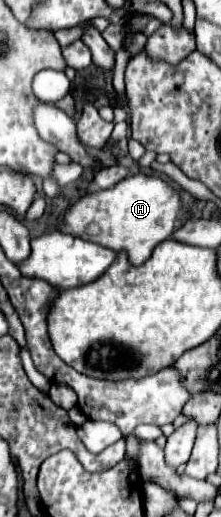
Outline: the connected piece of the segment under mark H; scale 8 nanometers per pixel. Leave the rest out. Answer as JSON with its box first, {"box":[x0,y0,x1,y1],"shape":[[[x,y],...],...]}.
{"box":[63,174,181,266],"shape":[[[137,174],[127,176],[123,182],[115,184],[109,190],[95,190],[77,200],[65,214],[63,232],[97,242],[115,252],[125,248],[131,264],[139,266],[151,256],[157,244],[173,236],[181,214],[181,196],[169,182],[153,174]]]}

